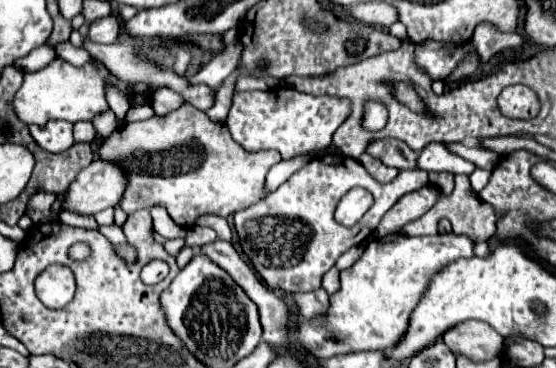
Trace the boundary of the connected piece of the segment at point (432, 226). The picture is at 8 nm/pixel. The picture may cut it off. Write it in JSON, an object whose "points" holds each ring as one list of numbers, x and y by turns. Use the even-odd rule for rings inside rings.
{"points":[[456,174,456,188,450,196,440,196,440,200,420,218,420,220,414,220,410,224,406,224,402,228,402,234,406,236,422,236,422,234,438,234,438,222,442,218,448,218,452,222,452,228,454,232,460,232,460,234,468,234,472,236,476,242,480,240,490,240,496,232,496,212,494,208,490,208,490,204,486,204,484,200,478,200,478,196,474,194,474,190,470,188,470,180,466,174]]}

